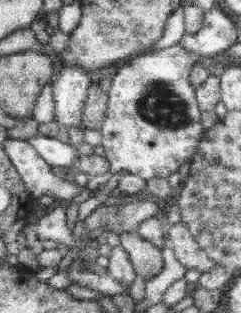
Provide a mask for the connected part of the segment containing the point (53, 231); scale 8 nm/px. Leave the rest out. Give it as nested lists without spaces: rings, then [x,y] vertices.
[[[57,205],[56,208],[39,219],[34,231],[40,242],[49,239],[57,244],[63,243],[67,245],[70,250],[75,248],[73,233],[67,227],[65,211],[66,208]]]

